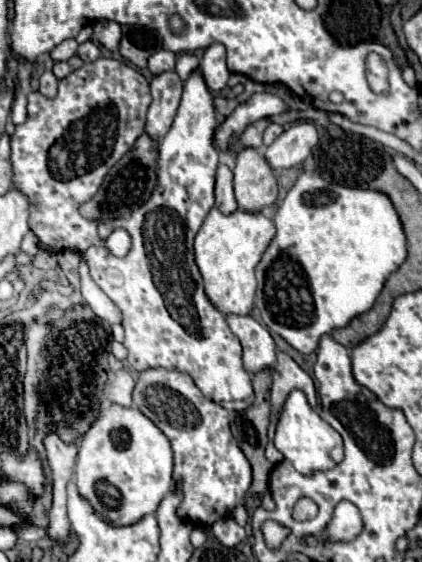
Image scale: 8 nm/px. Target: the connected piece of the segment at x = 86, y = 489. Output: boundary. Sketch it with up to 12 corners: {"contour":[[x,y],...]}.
{"contour":[[138,407],[100,409],[76,485],[112,525],[154,513],[170,441]]}

